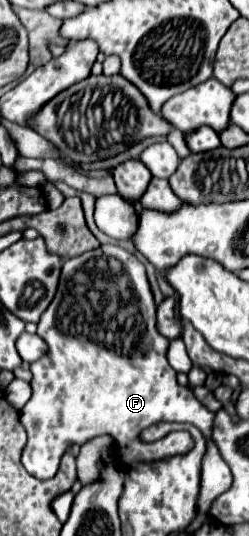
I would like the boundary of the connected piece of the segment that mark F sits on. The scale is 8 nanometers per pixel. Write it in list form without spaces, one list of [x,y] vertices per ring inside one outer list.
[[[111,244],[99,246],[97,250],[85,252],[77,258],[65,260],[57,294],[51,306],[43,312],[37,324],[37,330],[39,330],[37,334],[47,342],[49,350],[45,358],[39,358],[29,368],[33,374],[31,378],[33,394],[21,410],[21,424],[25,426],[27,438],[29,438],[21,454],[21,462],[25,470],[39,480],[49,480],[57,474],[61,456],[73,444],[83,446],[85,442],[101,434],[109,434],[113,438],[113,446],[115,446],[113,454],[115,454],[115,460],[121,460],[119,462],[121,466],[117,466],[121,470],[129,470],[133,462],[157,462],[169,456],[183,455],[194,445],[187,431],[171,432],[153,443],[141,442],[139,434],[143,428],[149,428],[151,424],[157,424],[157,422],[189,422],[201,428],[207,440],[207,452],[201,464],[201,490],[197,496],[197,510],[203,516],[207,516],[209,502],[213,502],[217,494],[223,494],[231,486],[233,478],[229,474],[229,466],[225,466],[211,438],[215,412],[205,410],[205,406],[201,406],[201,402],[193,398],[193,392],[177,382],[175,378],[177,372],[167,362],[169,340],[161,336],[157,330],[155,302],[149,290],[143,264],[127,250],[119,246],[111,246]]]

